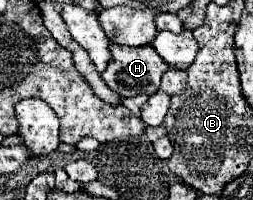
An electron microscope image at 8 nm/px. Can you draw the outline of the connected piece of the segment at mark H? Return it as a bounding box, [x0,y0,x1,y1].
[102,43,168,99]

